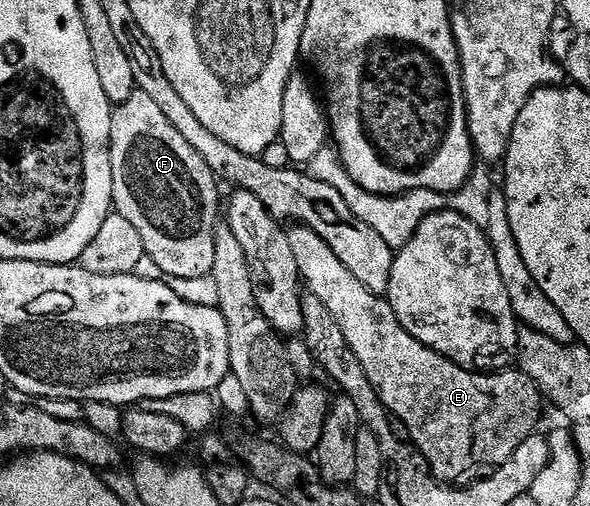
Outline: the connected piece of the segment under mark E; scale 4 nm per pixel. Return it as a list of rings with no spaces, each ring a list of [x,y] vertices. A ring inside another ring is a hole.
[[[297,224],[291,225],[286,230],[288,236],[288,245],[292,248],[292,257],[296,260],[296,268],[298,276],[302,279],[305,289],[312,296],[316,296],[316,300],[320,300],[320,304],[324,304],[324,308],[328,308],[328,312],[332,312],[336,324],[340,324],[340,332],[344,332],[344,340],[348,340],[348,348],[352,348],[352,352],[356,352],[356,360],[360,360],[360,368],[364,368],[368,380],[372,383],[372,388],[376,388],[376,396],[380,396],[380,400],[384,403],[387,410],[395,418],[399,418],[404,424],[404,428],[408,428],[410,433],[410,442],[424,456],[424,460],[428,460],[430,471],[434,477],[443,484],[457,483],[457,478],[461,474],[466,474],[469,470],[474,470],[477,466],[490,466],[486,468],[497,468],[503,462],[507,462],[512,455],[520,448],[520,444],[524,444],[524,440],[528,440],[530,435],[539,429],[538,417],[542,414],[542,406],[544,407],[543,395],[539,394],[538,386],[533,380],[523,374],[517,368],[507,368],[501,372],[491,372],[489,374],[480,374],[472,370],[460,368],[452,360],[448,360],[444,356],[440,356],[434,350],[430,350],[424,344],[420,344],[420,340],[416,340],[399,324],[396,320],[396,312],[392,312],[389,301],[381,294],[373,294],[368,292],[368,288],[364,288],[364,284],[360,284],[360,280],[356,280],[356,276],[352,276],[352,272],[348,272],[348,268],[344,268],[344,263],[338,259],[336,252],[332,252],[332,248],[328,248],[328,244],[324,244],[324,240],[320,240],[320,236],[316,236],[316,232],[312,232],[307,226]]]

